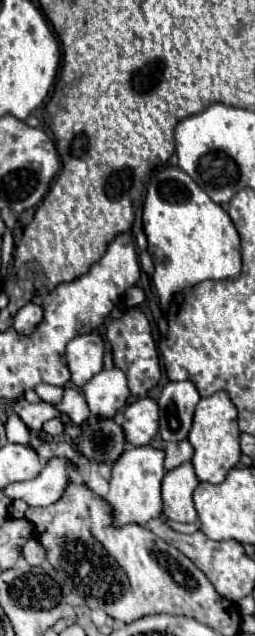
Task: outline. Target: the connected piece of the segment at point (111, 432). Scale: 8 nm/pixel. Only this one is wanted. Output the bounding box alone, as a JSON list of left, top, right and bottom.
[79,417,125,463]

